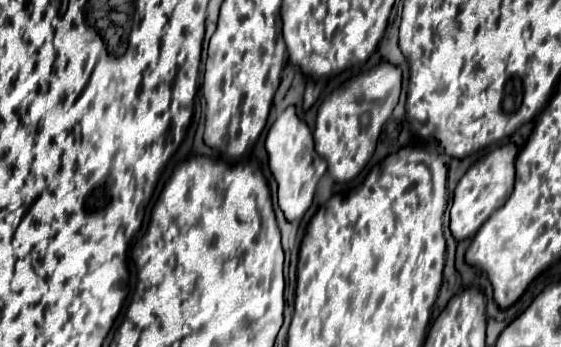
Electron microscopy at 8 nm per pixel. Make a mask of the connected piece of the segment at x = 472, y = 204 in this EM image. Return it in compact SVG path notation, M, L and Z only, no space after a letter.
M507 143L491 151L481 161L477 161L461 177L451 207L451 233L457 241L473 237L479 231L479 227L489 219L489 215L509 199L515 181L515 157L517 157L517 147L513 143Z

